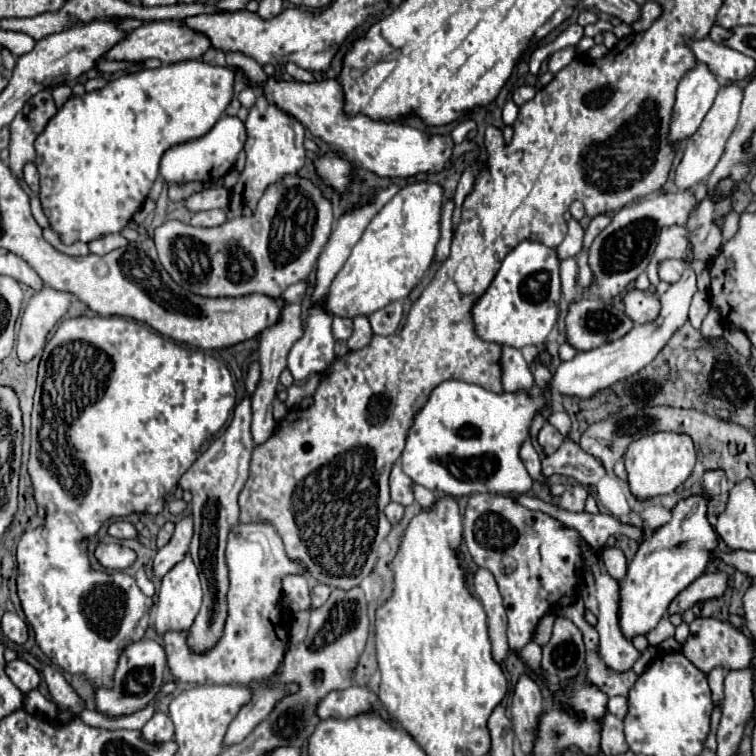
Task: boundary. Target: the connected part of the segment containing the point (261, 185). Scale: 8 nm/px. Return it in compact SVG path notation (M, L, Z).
M259 94L255 106L249 110L245 128L247 128L247 142L245 142L247 162L239 182L231 190L231 204L227 208L229 218L253 214L263 190L271 182L283 178L283 174L297 174L305 162L305 146L303 146L305 126L287 112L283 112L281 108L277 108L275 104L267 102L263 94Z

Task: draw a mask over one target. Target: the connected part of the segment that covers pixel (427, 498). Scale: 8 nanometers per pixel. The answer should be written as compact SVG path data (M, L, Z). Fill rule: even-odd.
M415 484L415 500L419 502L421 508L429 508L429 506L435 502L435 494L433 494L431 490Z

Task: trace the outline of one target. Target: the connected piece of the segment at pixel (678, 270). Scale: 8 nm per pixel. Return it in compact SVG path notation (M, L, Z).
M667 260L659 268L659 278L665 280L665 282L669 282L669 284L673 284L673 282L677 282L681 278L683 270L685 270L683 260Z

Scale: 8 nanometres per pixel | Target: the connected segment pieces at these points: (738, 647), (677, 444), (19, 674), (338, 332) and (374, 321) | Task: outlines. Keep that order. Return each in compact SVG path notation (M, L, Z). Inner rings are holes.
M695 618L691 624L691 634L683 644L683 654L699 668L703 674L709 674L715 666L723 666L725 670L739 670L751 664L755 656L755 642L747 638L739 628L729 622L721 622L717 618Z
M655 432L651 436L643 436L629 444L625 452L625 468L629 474L631 494L637 500L655 498L661 494L675 492L681 486L695 466L695 448L689 436L679 436L671 432Z
M17 658L17 660L13 660L13 662L7 662L5 674L9 676L9 680L11 680L23 694L35 690L35 688L39 686L39 682L41 682L39 672L37 672L29 662L25 662L23 658Z
M335 316L331 330L333 330L333 338L335 340L347 340L351 336L351 332L353 332L353 320Z
M391 302L385 308L379 308L377 312L369 314L369 320L371 320L371 326L373 326L375 334L389 336L397 330L397 326L401 322L401 316L403 316L401 302Z

